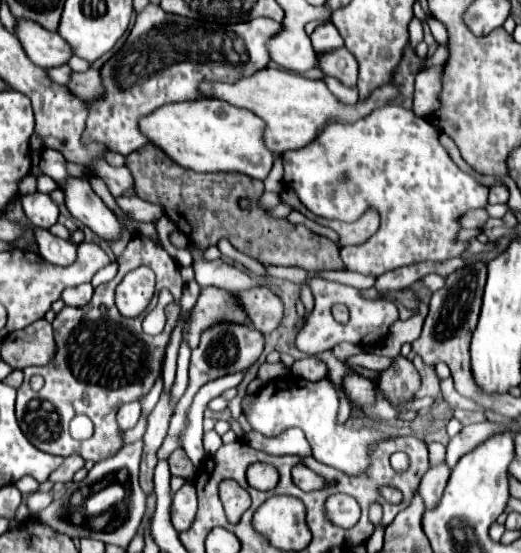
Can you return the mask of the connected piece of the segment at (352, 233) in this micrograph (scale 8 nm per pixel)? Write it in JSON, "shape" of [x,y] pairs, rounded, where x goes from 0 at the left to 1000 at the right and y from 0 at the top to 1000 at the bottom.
{"shape":[[[708,378],[693,396],[685,396],[681,403],[651,403],[651,400],[628,400],[616,392],[601,392],[608,403],[628,407],[631,414],[639,414],[651,425],[647,443],[651,447],[666,447],[666,443],[685,443],[685,439],[701,439],[727,410],[727,389]]]}

